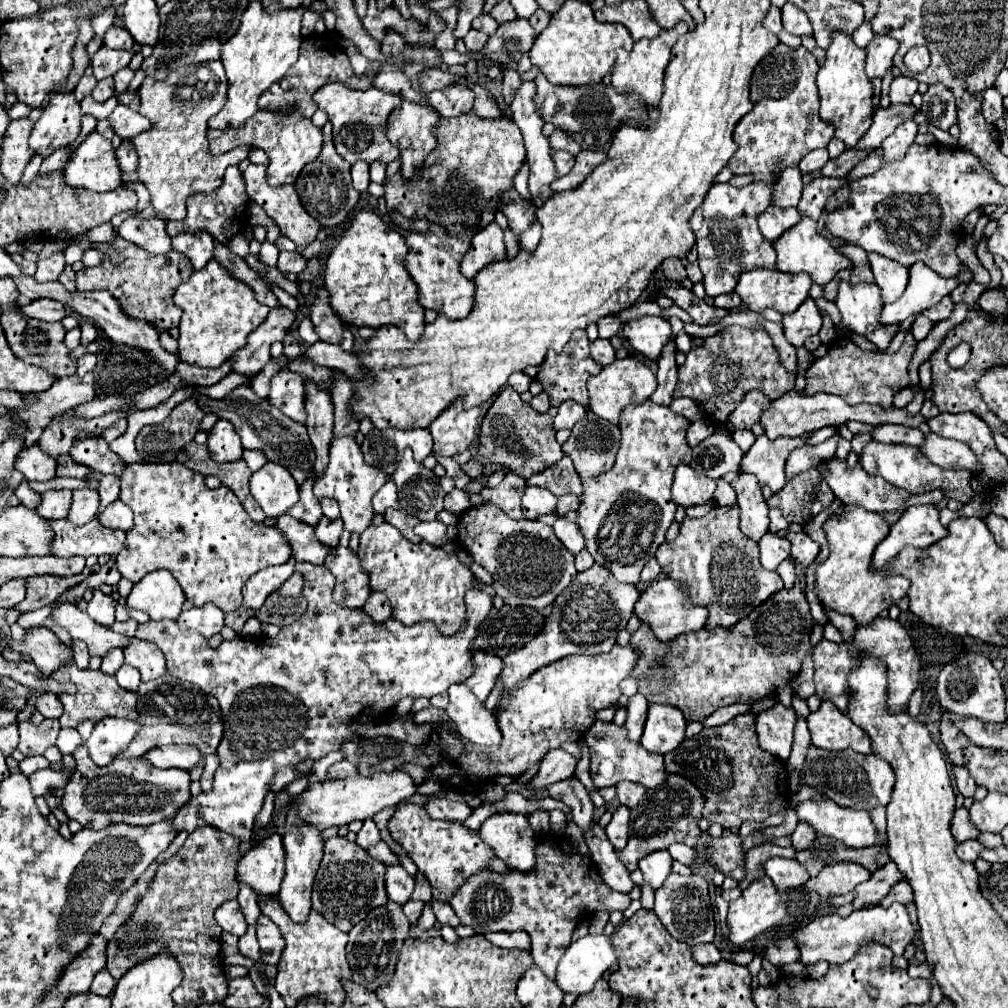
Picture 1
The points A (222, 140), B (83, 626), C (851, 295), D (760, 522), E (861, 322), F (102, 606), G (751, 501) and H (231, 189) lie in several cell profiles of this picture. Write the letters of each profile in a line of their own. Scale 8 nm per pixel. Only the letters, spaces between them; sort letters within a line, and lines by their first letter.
A
B
C E
D G
F
H

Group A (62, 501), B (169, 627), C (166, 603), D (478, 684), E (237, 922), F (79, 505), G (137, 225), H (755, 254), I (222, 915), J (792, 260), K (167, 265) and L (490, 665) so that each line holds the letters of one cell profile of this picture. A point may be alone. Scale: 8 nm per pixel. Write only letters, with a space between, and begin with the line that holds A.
A
B
C
D L
E I
F
G
H
J
K

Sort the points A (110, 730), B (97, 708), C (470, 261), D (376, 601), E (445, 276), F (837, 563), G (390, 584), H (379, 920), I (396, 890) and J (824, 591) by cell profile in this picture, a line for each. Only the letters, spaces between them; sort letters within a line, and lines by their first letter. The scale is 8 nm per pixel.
A
B
C
D
E
F J
G
H
I

